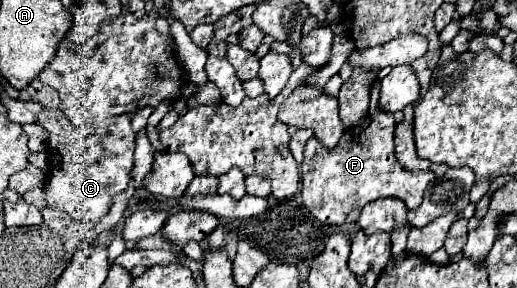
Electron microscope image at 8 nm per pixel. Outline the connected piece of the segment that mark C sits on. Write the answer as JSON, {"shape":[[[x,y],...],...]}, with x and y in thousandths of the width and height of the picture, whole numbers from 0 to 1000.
{"shape":[[[83,378],[68,427],[95,455],[99,587],[87,635],[91,712],[126,733],[157,774],[191,767],[203,753],[219,712],[219,684],[242,663],[253,628],[261,531],[253,399],[234,399],[222,427],[207,427],[203,448],[168,476],[161,476],[161,448],[141,441],[114,378]]]}

